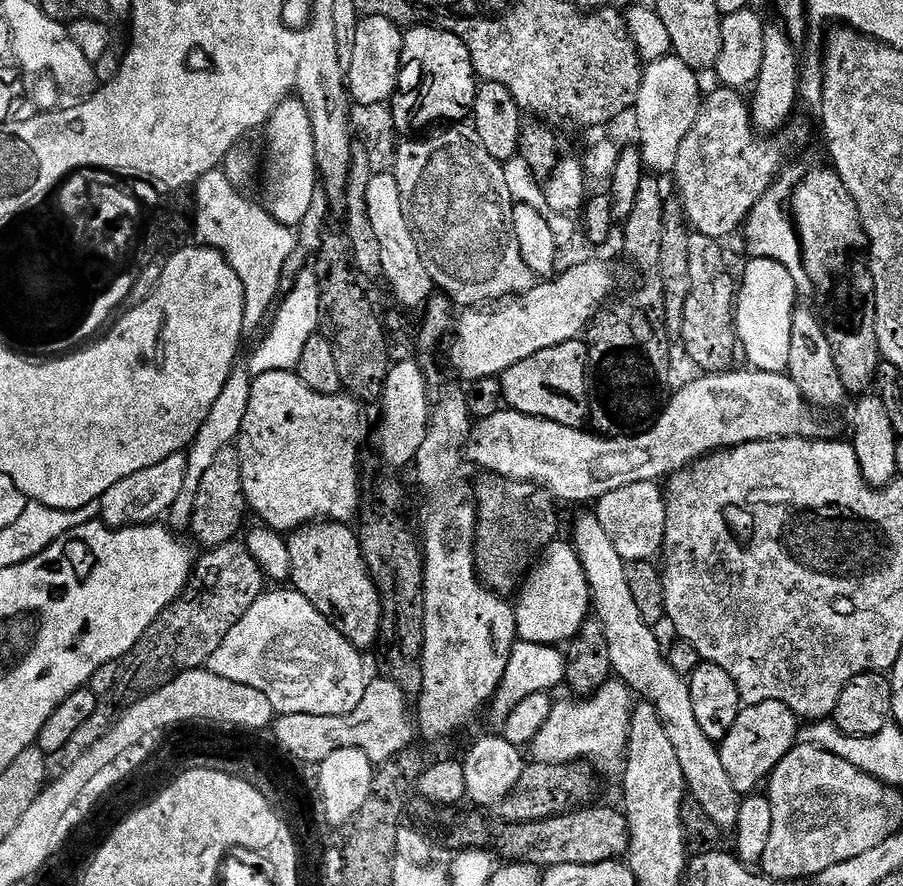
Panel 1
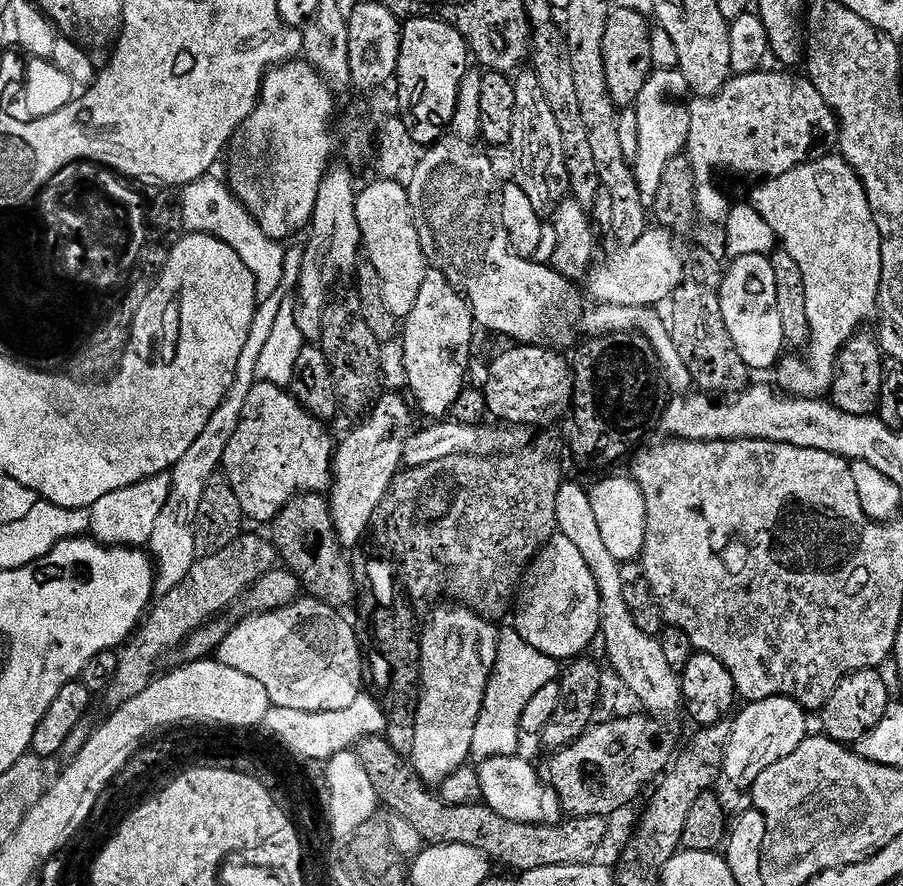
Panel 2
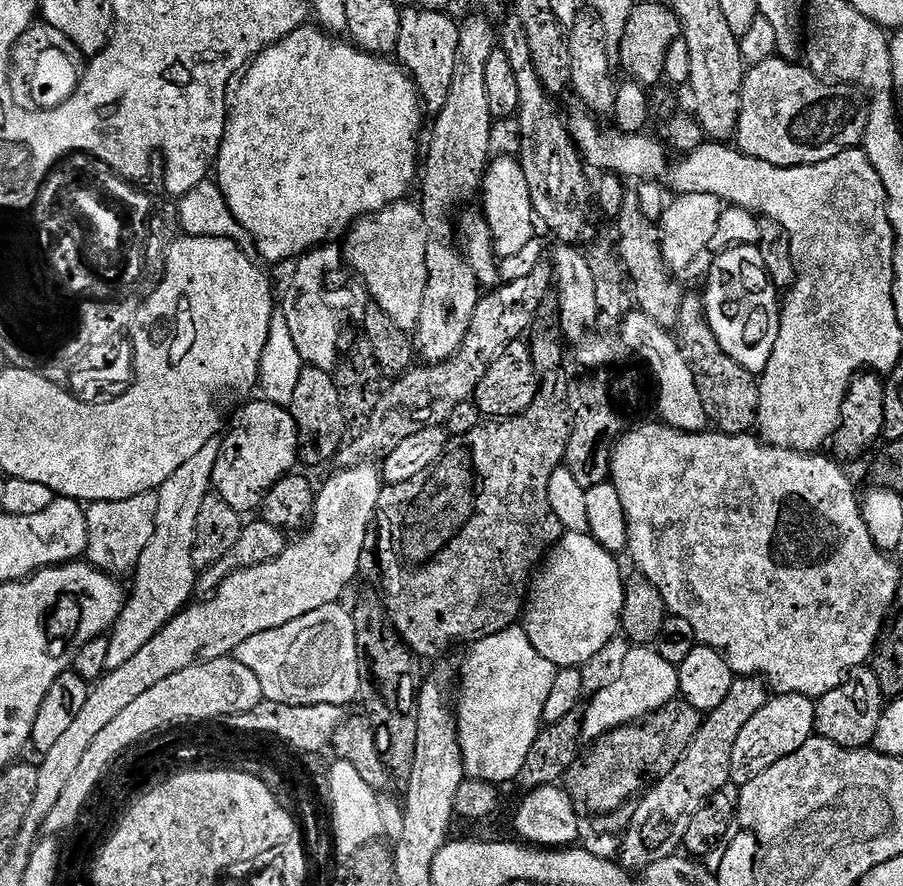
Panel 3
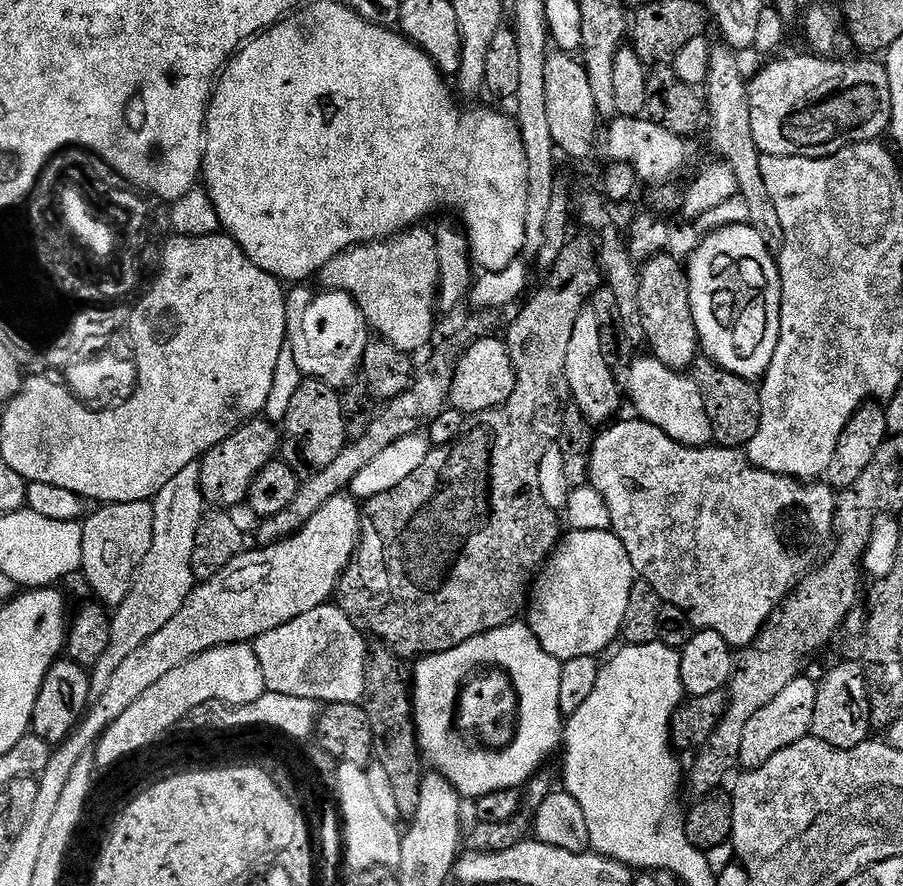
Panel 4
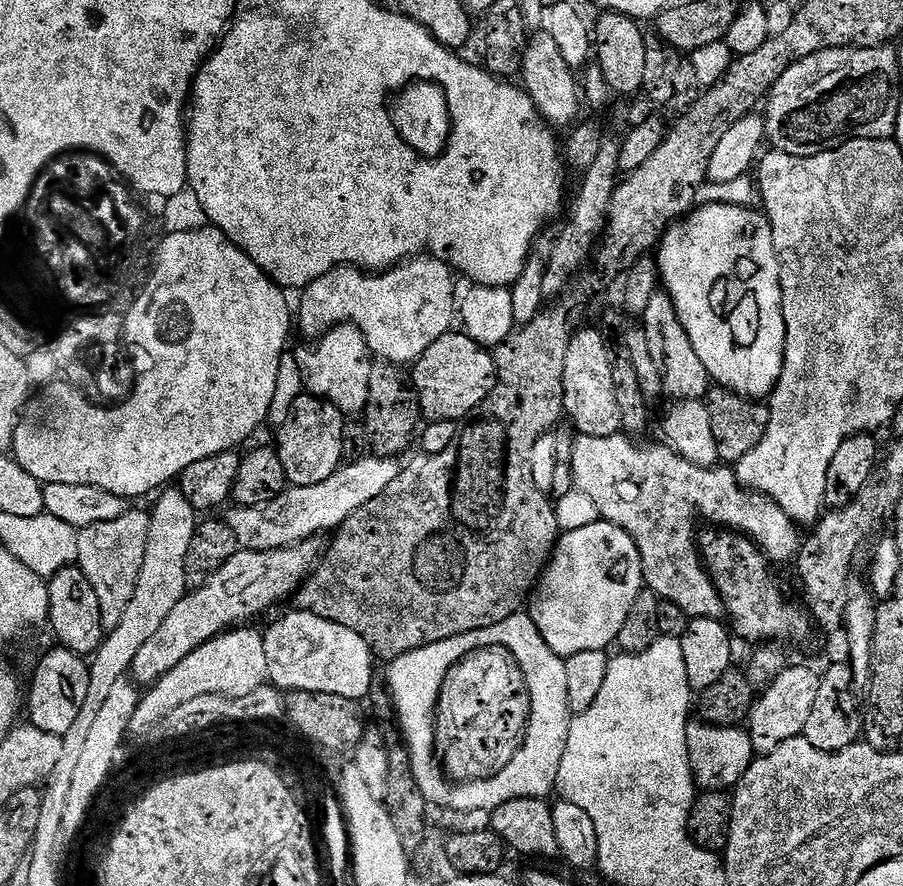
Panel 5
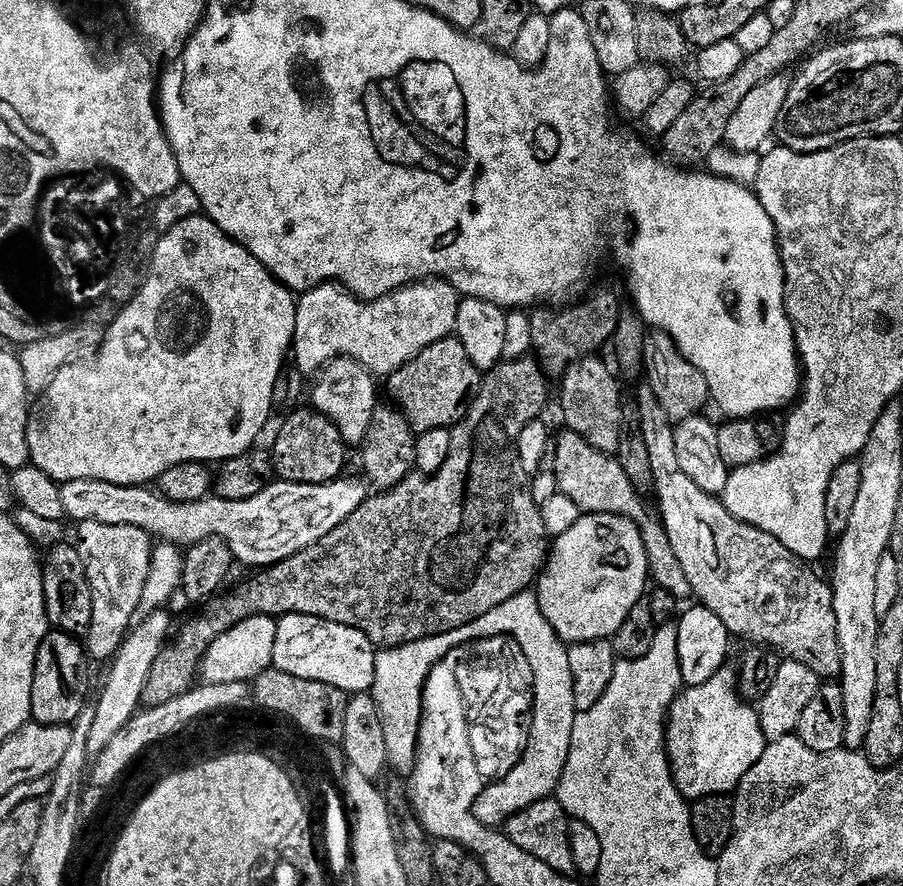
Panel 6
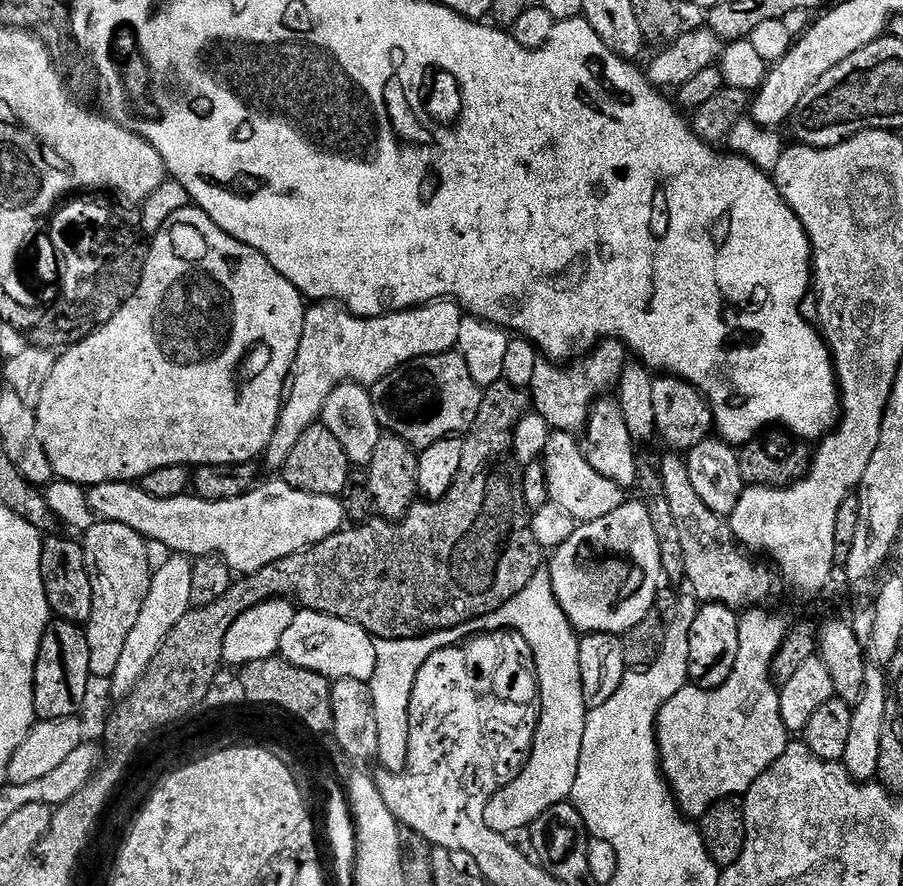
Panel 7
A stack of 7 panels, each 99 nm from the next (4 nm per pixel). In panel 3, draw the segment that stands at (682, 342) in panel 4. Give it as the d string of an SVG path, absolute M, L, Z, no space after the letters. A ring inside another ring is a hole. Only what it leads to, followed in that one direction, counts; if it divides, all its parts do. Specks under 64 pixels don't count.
M627 187L622 210L616 217L618 223L618 253L624 271L630 277L630 288L634 293L635 307L644 312L663 328L675 329L680 313L680 303L684 301L686 289L679 284L664 262L664 252L660 249L660 229L641 212L637 187Z

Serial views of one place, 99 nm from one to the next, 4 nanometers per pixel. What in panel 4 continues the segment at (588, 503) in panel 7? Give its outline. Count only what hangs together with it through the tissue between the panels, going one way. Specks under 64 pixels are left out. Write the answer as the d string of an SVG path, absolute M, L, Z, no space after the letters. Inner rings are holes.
M639 418L620 420L609 423L604 432L595 437L592 451L588 457L588 479L594 490L606 498L606 506L610 509L610 531L626 546L626 554L630 554L630 562L634 566L637 577L646 581L659 594L665 604L673 604L688 616L693 629L722 634L722 638L733 650L745 648L753 644L760 635L773 612L779 609L793 588L825 559L830 545L834 540L836 530L837 493L824 482L801 482L790 476L779 476L756 468L748 460L747 451L739 448L722 448L709 446L706 448L691 448L682 442L674 442L658 426L650 426L650 422Z

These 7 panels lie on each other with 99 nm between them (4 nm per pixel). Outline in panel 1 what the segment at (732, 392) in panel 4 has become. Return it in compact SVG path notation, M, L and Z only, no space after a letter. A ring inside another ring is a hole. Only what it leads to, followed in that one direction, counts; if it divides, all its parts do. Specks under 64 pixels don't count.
M692 234L689 238L690 286L683 302L684 325L680 336L684 339L684 352L700 367L701 373L726 372L733 367L738 356L738 337L734 319L736 288L734 276L728 273L724 252L715 239Z

